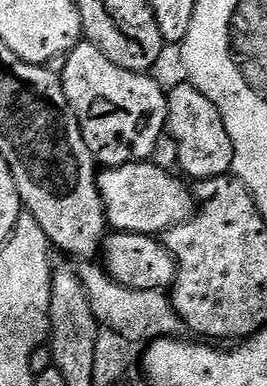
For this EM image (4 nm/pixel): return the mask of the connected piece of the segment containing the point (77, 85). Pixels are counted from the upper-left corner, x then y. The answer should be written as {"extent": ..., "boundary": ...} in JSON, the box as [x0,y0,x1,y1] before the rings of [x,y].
{"extent":[62,41,168,169],"boundary":[[[80,41],[65,56],[62,63],[63,92],[77,117],[79,128],[85,137],[85,145],[96,164],[100,168],[106,169],[150,160],[154,156],[151,154],[154,153],[159,138],[162,135],[164,138],[167,131],[168,92],[165,87],[163,91],[162,85],[157,80],[150,79],[152,77],[150,74],[126,71],[113,65],[113,61],[109,61],[109,57],[105,57],[105,53],[101,53],[101,49],[97,49],[97,45],[86,41]]]}

